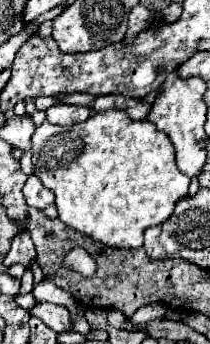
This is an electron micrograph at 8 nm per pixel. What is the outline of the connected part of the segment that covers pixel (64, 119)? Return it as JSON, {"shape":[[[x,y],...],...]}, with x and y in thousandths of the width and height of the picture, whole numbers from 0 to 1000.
{"shape":[[[252,305],[224,317],[224,352],[262,363],[348,363],[376,352],[405,352],[433,334],[424,311],[395,305]]]}

